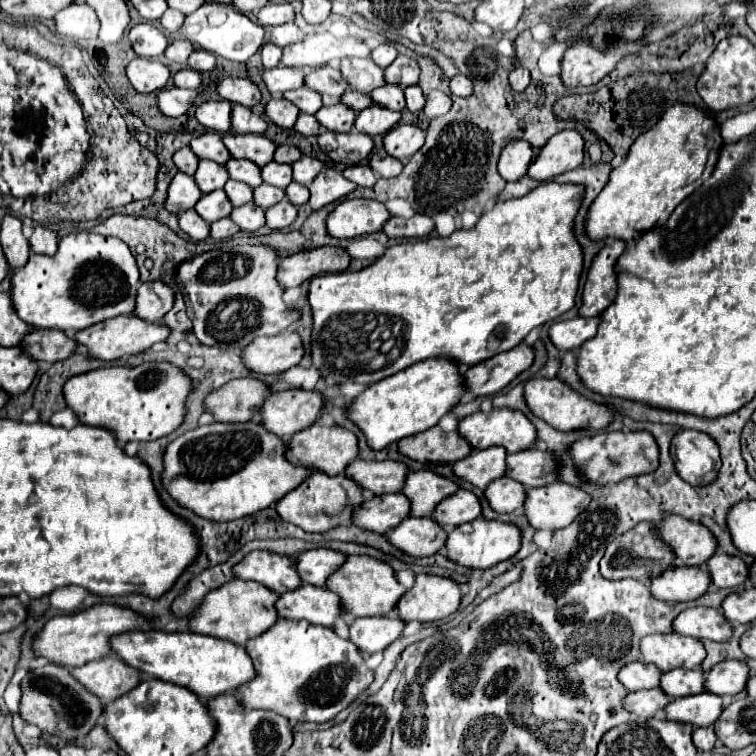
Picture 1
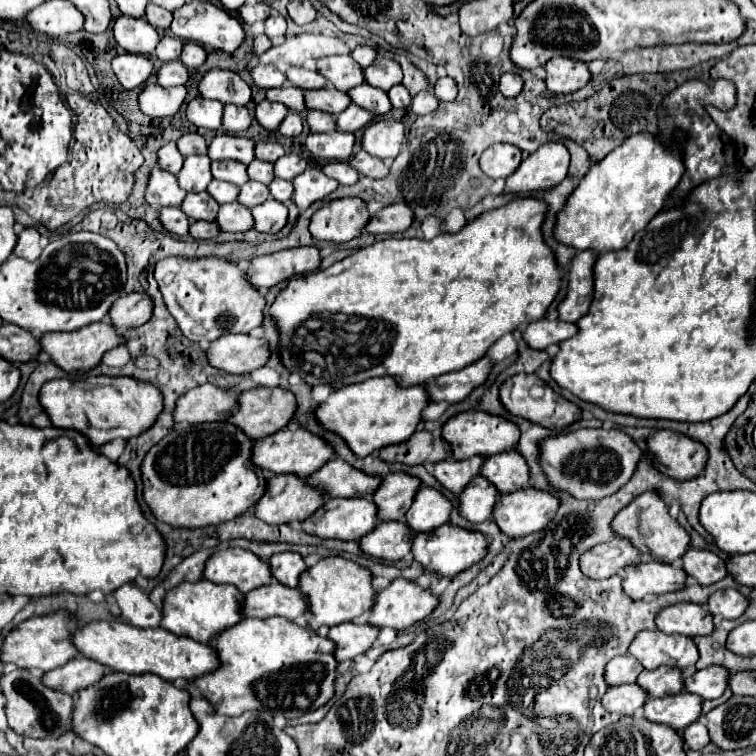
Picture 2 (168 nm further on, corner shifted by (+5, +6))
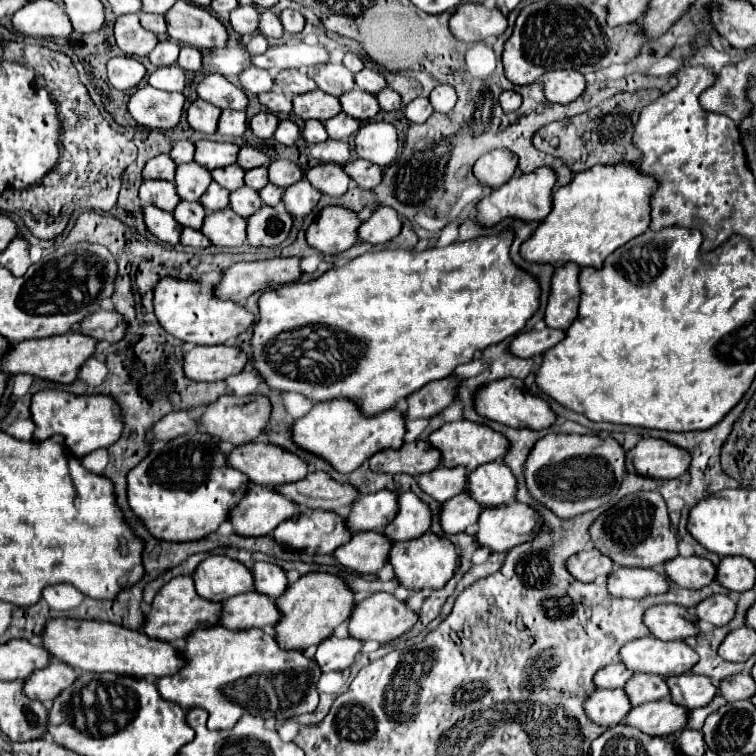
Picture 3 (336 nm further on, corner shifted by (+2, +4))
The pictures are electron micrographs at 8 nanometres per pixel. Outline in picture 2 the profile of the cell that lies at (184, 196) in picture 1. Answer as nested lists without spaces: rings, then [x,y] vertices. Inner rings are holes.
[[[156,166],[150,174],[150,182],[146,188],[146,202],[160,210],[166,206],[180,206],[184,200],[186,192],[178,186],[178,180],[174,174],[162,170],[160,166]]]

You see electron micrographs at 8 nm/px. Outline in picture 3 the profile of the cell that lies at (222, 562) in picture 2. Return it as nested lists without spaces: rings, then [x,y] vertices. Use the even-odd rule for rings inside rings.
[[[209,556],[195,568],[193,582],[199,596],[223,602],[251,590],[251,570],[227,556]]]

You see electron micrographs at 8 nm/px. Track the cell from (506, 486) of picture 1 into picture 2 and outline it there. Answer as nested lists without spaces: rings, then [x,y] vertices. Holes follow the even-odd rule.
[[[478,474],[460,494],[460,512],[472,522],[484,522],[492,518],[492,512],[498,502],[498,490],[488,478]]]

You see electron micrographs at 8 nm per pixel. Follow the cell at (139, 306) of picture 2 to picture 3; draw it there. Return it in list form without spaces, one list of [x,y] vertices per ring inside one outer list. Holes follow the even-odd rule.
[[[115,310],[111,312],[93,312],[93,316],[87,316],[79,328],[71,328],[71,332],[81,332],[85,336],[91,336],[95,340],[107,340],[107,342],[119,342],[125,332],[123,318],[117,316]]]

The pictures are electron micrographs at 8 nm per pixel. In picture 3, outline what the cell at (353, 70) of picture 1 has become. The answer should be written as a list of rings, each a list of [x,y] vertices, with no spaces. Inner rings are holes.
[[[343,64],[315,66],[307,72],[307,76],[311,76],[315,80],[315,84],[321,92],[331,94],[331,96],[341,96],[343,92],[349,92],[355,88],[353,74],[347,72],[347,68],[343,68]]]

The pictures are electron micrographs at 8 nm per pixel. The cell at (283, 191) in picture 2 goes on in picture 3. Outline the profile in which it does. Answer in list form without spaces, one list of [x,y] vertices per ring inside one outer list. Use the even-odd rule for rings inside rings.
[[[267,184],[265,188],[261,188],[261,190],[259,190],[259,196],[261,196],[263,204],[267,204],[267,206],[275,206],[275,204],[281,200],[281,196],[283,196],[283,190],[275,188],[273,184]]]

